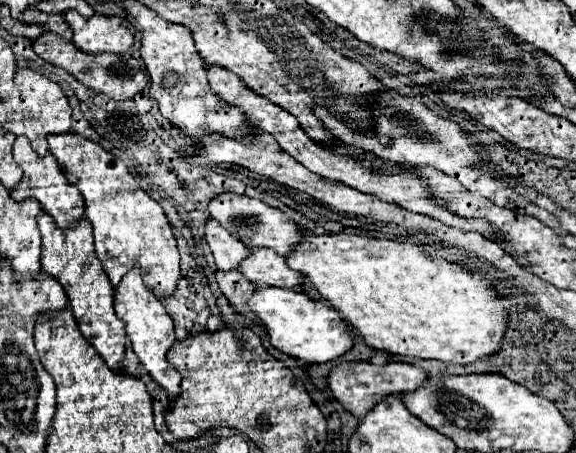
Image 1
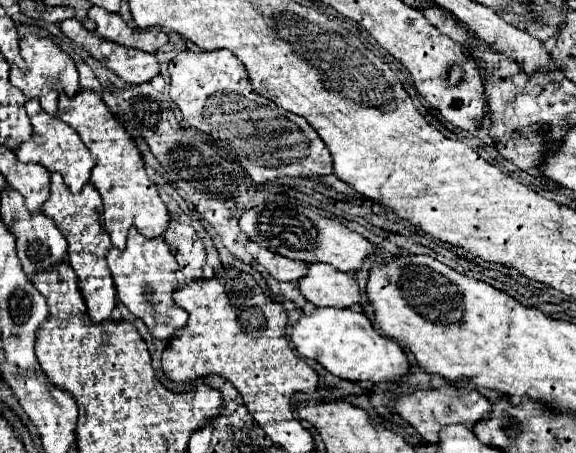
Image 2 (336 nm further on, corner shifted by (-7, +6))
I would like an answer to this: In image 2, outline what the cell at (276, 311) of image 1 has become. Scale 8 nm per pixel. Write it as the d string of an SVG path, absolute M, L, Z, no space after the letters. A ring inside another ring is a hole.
M317 307L311 315L301 315L293 325L291 341L303 359L315 359L329 373L349 381L395 381L409 373L409 363L397 341L377 333L373 323L357 311Z

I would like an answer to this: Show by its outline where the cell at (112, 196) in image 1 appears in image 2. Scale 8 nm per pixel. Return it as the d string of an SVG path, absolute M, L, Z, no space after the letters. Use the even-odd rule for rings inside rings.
M79 91L73 99L61 93L58 99L57 115L61 121L65 121L69 127L73 127L79 133L85 147L97 159L97 165L91 169L89 183L101 193L103 211L105 211L103 215L105 229L111 237L113 247L117 247L119 251L125 249L127 231L131 227L135 227L139 233L143 233L149 239L163 237L171 221L167 205L159 197L155 185L149 181L145 173L145 163L133 139L113 119L107 105L93 91Z

